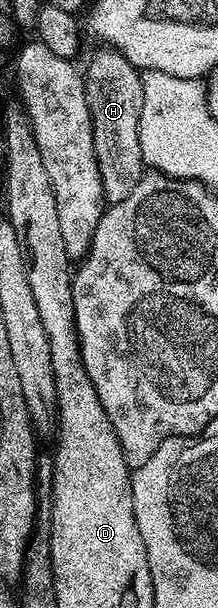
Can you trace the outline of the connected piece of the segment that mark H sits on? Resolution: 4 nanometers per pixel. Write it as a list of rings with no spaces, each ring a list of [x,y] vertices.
[[[98,47],[98,52],[83,68],[87,110],[91,116],[93,150],[106,205],[118,204],[141,181],[143,165],[139,150],[139,110],[143,102],[141,72],[112,48]]]

